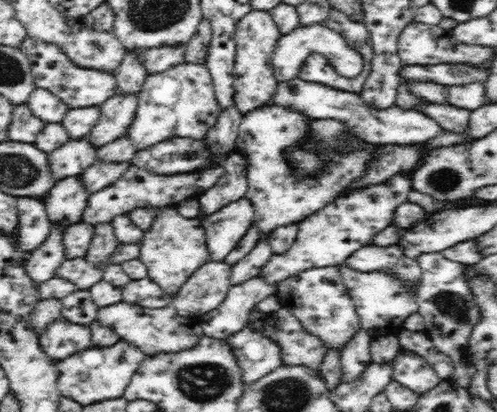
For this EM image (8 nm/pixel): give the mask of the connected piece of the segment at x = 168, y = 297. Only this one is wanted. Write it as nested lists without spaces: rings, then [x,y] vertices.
[[[148,277],[142,280],[131,280],[121,287],[121,291],[122,301],[144,308],[168,307],[174,298],[174,294],[167,294]]]

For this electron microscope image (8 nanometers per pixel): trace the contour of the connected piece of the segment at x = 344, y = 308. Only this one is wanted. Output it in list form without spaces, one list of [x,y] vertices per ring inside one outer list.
[[[338,266],[308,268],[276,285],[281,303],[300,321],[308,332],[317,336],[328,348],[342,348],[361,328],[348,289]]]

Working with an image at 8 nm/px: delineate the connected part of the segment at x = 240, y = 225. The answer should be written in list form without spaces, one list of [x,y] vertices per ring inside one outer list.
[[[242,196],[219,211],[200,215],[201,225],[206,232],[209,261],[220,262],[243,240],[253,226],[253,204]]]

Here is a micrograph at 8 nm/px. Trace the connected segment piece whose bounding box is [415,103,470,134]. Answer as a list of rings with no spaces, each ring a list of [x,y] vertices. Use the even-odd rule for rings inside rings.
[[[436,103],[422,104],[415,110],[430,116],[442,129],[449,132],[464,134],[468,130],[468,122],[470,122],[470,111],[468,110]]]

